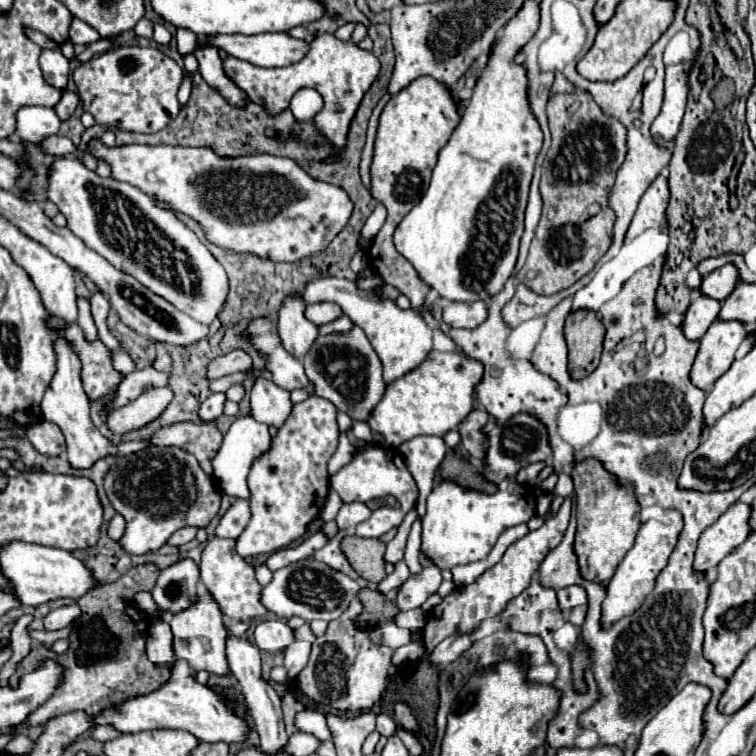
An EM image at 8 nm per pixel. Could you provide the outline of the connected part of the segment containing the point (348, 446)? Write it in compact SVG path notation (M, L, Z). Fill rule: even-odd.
M345 432L345 434L341 434L339 436L339 446L337 446L337 450L335 450L335 454L331 456L331 460L329 460L329 474L333 474L333 472L339 472L345 464L349 464L349 460L353 458L353 444L349 442L349 432Z

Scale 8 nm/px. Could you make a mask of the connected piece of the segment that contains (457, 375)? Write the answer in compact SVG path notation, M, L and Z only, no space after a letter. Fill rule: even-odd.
M433 350L419 368L387 386L385 396L369 418L369 426L387 440L389 448L397 448L401 442L419 434L445 436L473 412L481 376L483 364L479 360L473 360L463 352Z

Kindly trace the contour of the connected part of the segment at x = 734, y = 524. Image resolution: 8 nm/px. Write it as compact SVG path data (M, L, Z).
M739 500L731 504L727 512L721 514L719 520L701 534L693 562L695 570L705 572L717 566L729 552L745 542L745 538L751 534L749 512L753 512L751 504Z

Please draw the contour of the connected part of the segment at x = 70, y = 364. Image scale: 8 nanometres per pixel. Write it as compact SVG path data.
M65 340L55 342L55 352L57 352L57 372L41 400L41 412L43 412L45 420L49 420L61 428L61 432L67 440L67 456L69 456L71 466L89 468L101 456L107 456L107 454L125 456L152 446L149 439L119 442L121 436L113 436L111 442L105 440L89 418L89 400L81 386L81 378L79 378L81 362L79 362L77 354L71 350L69 342L65 342Z

